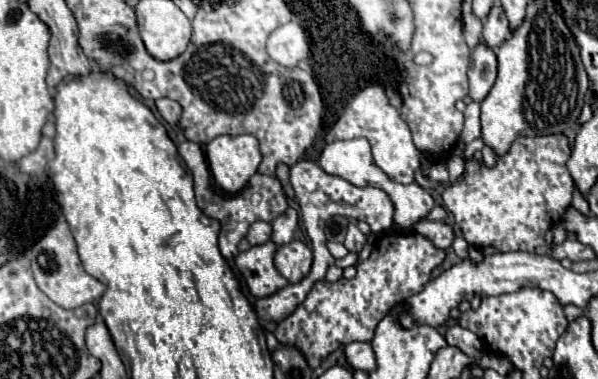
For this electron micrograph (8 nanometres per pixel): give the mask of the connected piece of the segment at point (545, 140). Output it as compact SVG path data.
M551 134L551 136L519 136L507 154L497 158L495 166L485 166L483 160L469 158L465 162L465 172L453 182L447 184L443 190L443 204L445 208L455 216L455 222L459 224L463 238L481 250L493 248L497 252L513 252L513 250L525 250L525 252L547 252L545 232L555 226L567 208L571 206L571 194L573 194L573 178L567 170L571 148L565 134Z

